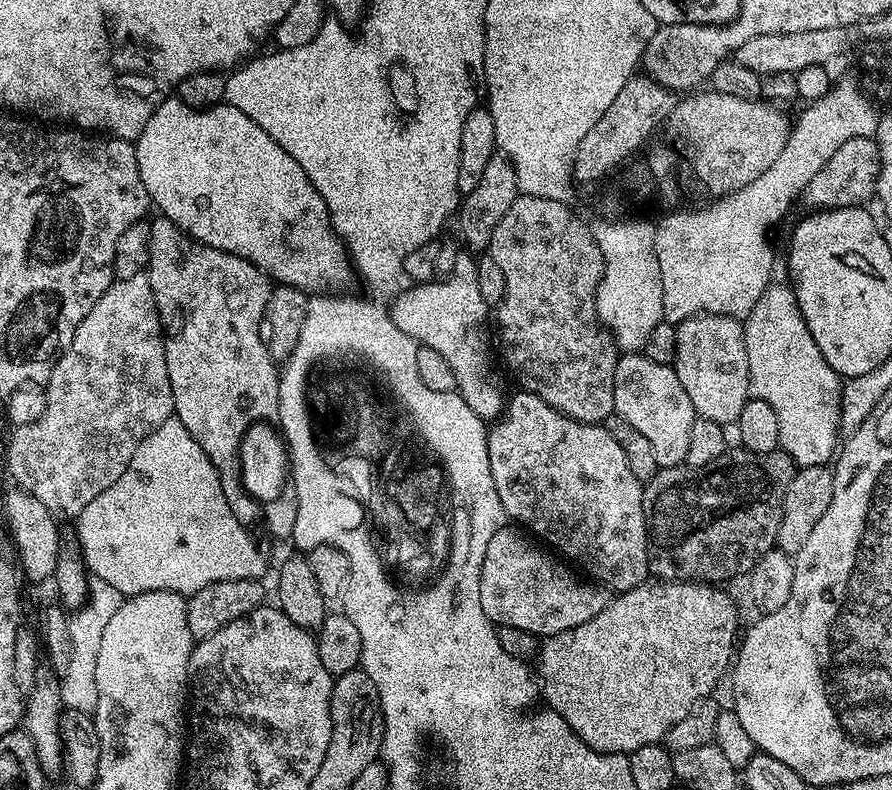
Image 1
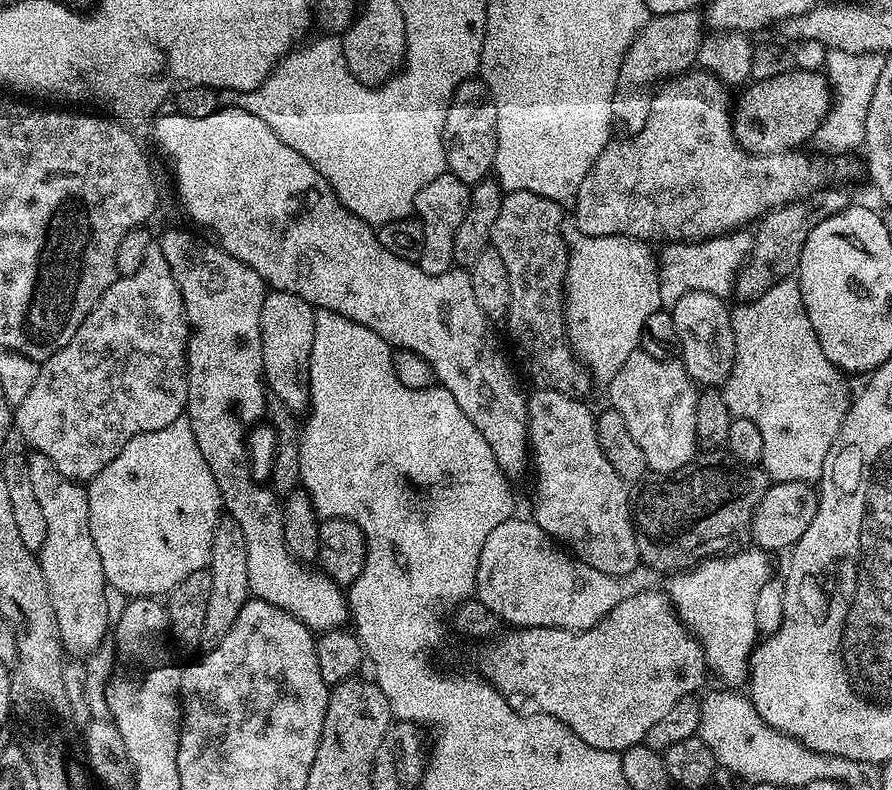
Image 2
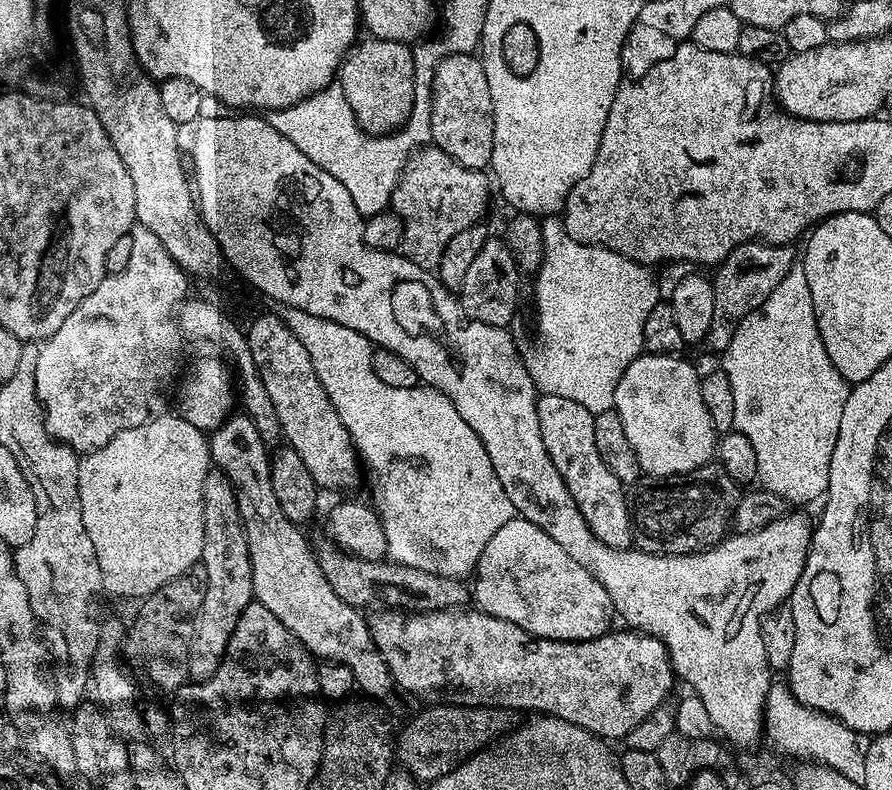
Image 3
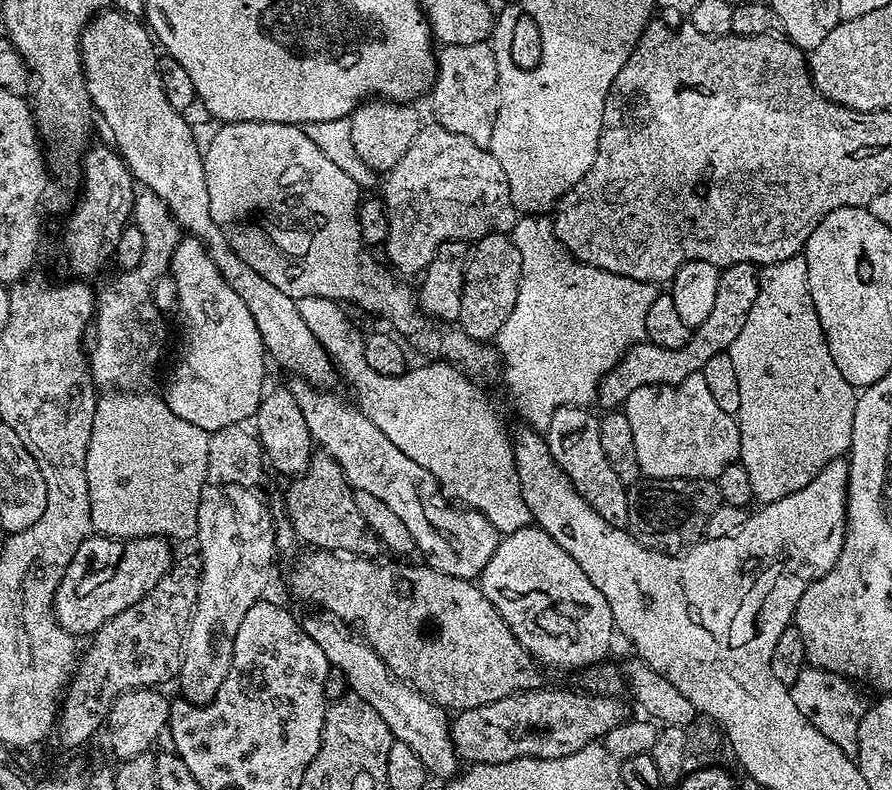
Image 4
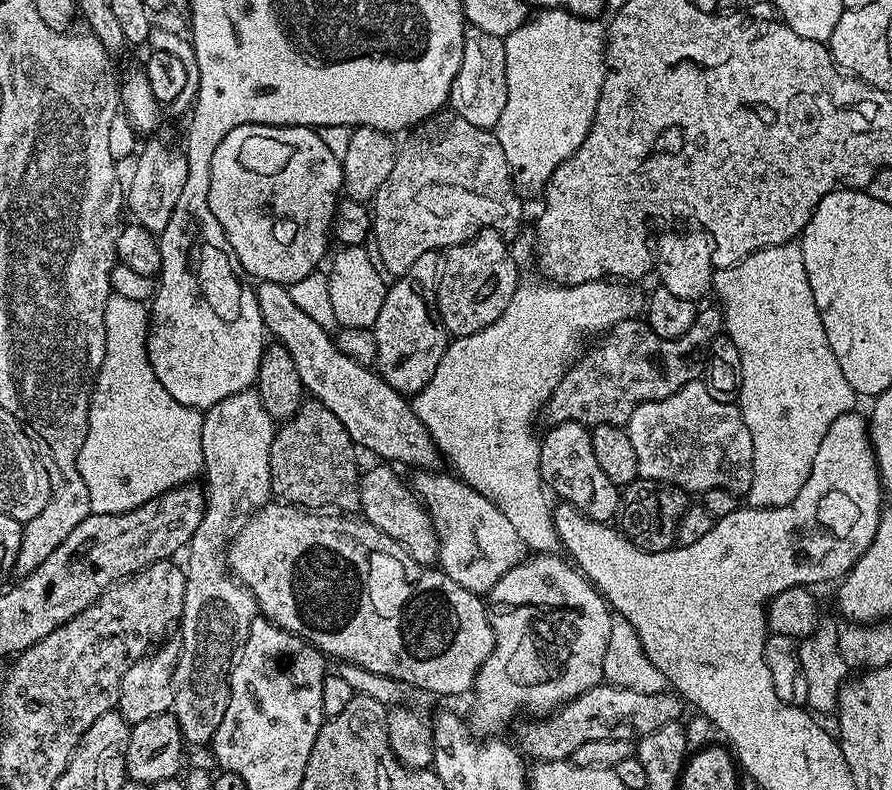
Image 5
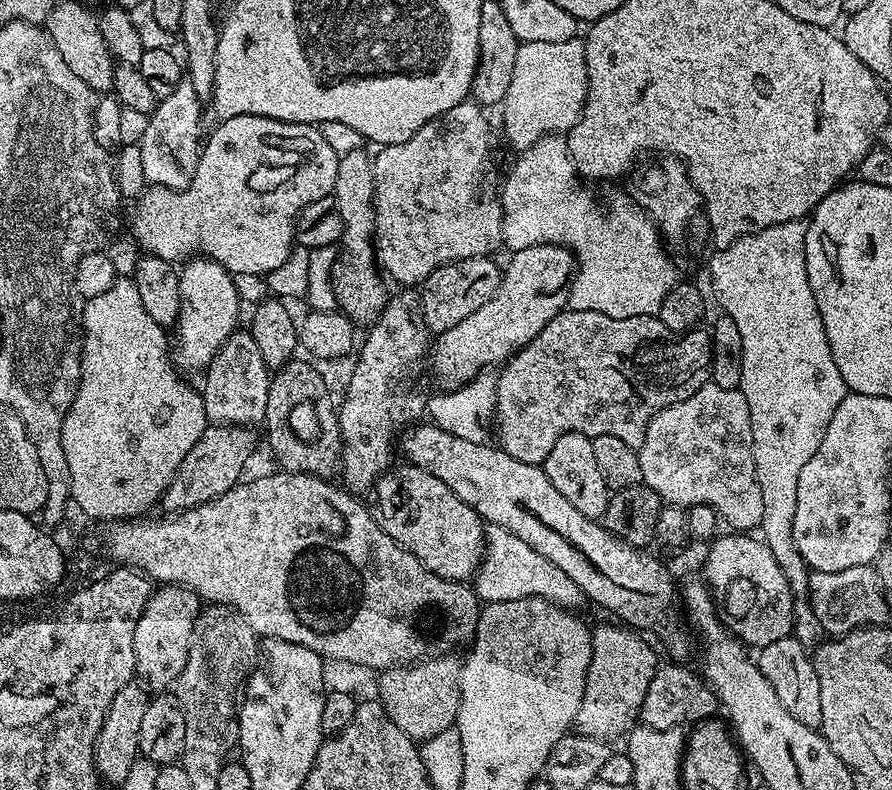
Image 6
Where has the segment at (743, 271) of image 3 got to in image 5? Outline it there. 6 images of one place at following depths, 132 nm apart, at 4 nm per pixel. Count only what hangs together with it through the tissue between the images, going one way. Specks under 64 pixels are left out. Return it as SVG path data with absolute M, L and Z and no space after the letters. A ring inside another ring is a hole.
M716 306L701 307L694 326L677 340L658 338L640 318L618 322L603 333L601 344L594 345L589 352L587 349L560 379L546 405L549 421L578 422L585 426L627 425L630 414L642 402L670 398L670 394L682 390L690 381L701 379L702 353L721 332L722 312Z

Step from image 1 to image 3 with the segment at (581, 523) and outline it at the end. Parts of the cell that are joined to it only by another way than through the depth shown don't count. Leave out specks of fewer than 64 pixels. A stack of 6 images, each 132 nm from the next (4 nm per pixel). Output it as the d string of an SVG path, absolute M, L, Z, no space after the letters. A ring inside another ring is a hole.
M544 392L536 405L546 450L554 466L558 466L558 472L562 474L574 502L582 510L590 530L594 530L606 546L629 547L634 537L626 488L618 478L614 478L614 474L610 474L610 466L606 466L606 462L602 462L602 454L598 454L598 442L594 442L594 413L574 402L574 398L558 398L558 394L549 392Z

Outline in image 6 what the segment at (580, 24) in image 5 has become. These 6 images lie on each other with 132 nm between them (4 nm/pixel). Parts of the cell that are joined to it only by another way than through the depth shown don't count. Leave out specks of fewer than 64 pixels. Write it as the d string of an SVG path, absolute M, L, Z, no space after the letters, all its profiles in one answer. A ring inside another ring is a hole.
M573 38L566 42L542 42L538 50L520 50L515 59L514 76L502 103L504 110L504 136L516 147L523 150L543 136L567 134L577 122L588 97L588 67L584 40Z

